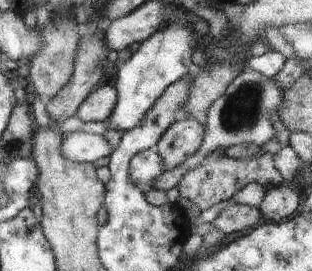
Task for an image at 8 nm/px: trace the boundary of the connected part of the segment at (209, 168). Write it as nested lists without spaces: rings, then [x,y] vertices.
[[[215,149],[203,156],[203,160],[193,168],[190,168],[179,181],[177,188],[180,196],[188,198],[193,204],[199,206],[199,210],[207,210],[218,202],[229,200],[250,182],[260,182],[265,188],[277,187],[284,184],[281,173],[275,168],[272,159],[274,155],[265,153],[261,157],[253,157],[248,161],[237,160],[225,155],[225,149]]]

